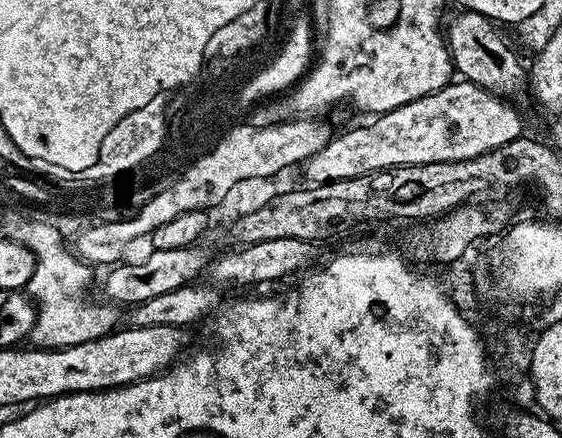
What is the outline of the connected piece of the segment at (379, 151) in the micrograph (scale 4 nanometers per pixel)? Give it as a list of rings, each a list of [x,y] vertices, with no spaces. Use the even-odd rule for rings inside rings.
[[[452,81],[440,91],[434,91],[425,97],[417,97],[417,101],[409,101],[397,109],[374,116],[368,127],[351,127],[340,135],[338,132],[323,148],[313,153],[313,157],[309,157],[306,163],[302,164],[301,171],[308,184],[318,185],[372,175],[374,171],[389,171],[393,167],[408,167],[422,163],[456,163],[472,159],[524,134],[523,119],[515,107],[518,106],[481,89],[476,83]]]

